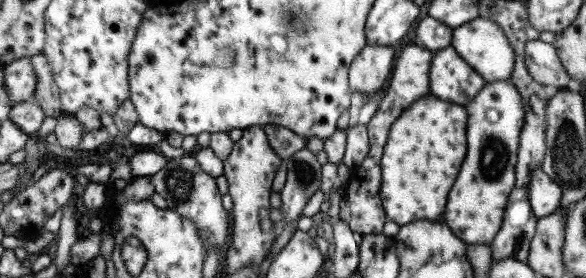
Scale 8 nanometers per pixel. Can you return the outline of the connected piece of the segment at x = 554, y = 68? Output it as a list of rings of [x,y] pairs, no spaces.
[[[538,39],[526,41],[524,62],[531,79],[539,85],[553,89],[566,87],[570,77],[563,69],[552,44]]]

